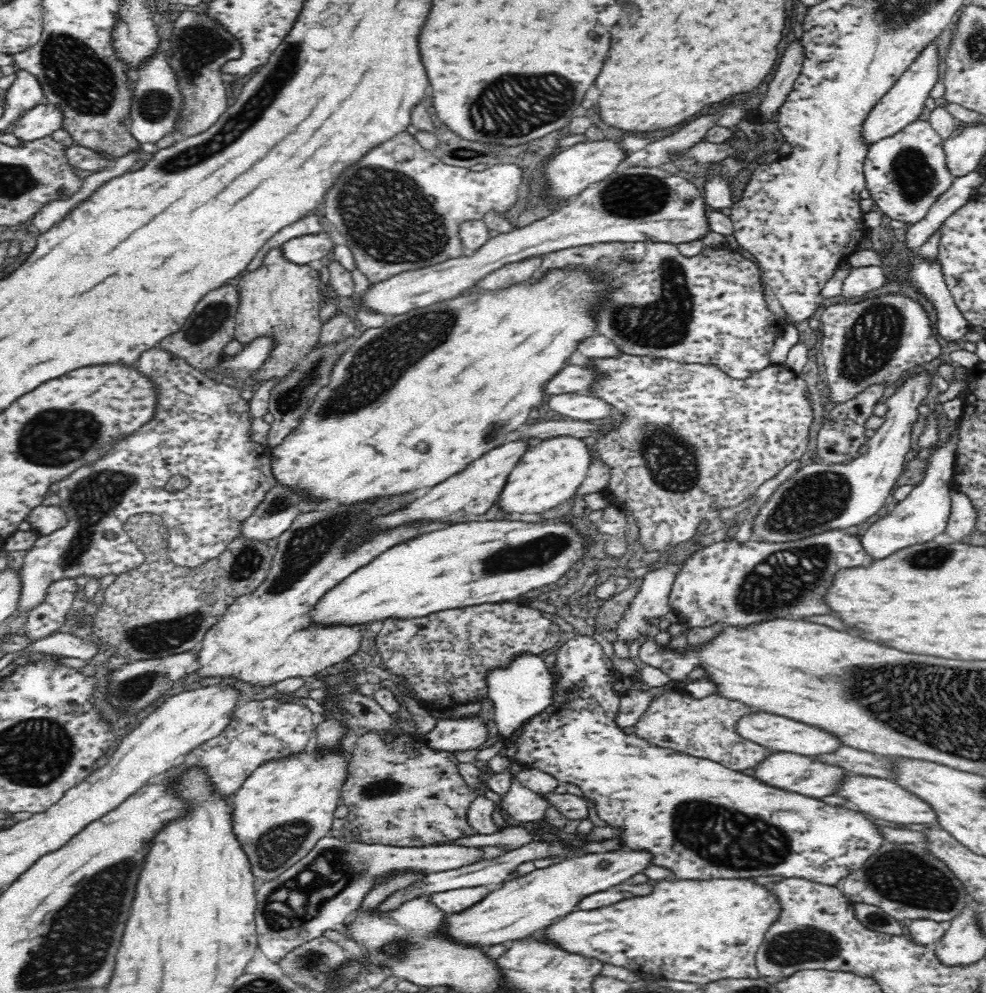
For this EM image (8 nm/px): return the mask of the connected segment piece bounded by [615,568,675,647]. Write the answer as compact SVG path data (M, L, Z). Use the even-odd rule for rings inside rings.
M674 569L649 570L642 586L627 606L623 617L617 622L617 641L632 646L636 640L649 638L648 620L664 620L670 612L668 595L675 577Z

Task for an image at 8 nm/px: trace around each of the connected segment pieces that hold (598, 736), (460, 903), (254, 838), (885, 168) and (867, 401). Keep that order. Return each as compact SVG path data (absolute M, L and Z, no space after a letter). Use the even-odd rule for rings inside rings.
M578 635L568 640L557 650L556 663L554 666L554 704L548 706L544 712L530 718L528 723L514 733L508 744L514 744L517 751L514 759L520 759L526 763L526 768L540 769L556 777L560 783L572 783L580 787L586 798L594 801L597 816L610 825L622 827L624 834L620 836L622 844L627 849L649 850L655 857L655 865L668 868L674 876L686 878L686 880L712 880L722 878L744 878L752 879L758 876L777 876L784 879L805 879L826 886L835 886L842 878L857 872L885 843L880 828L866 818L864 811L847 804L844 806L831 806L810 796L802 796L798 792L784 790L753 776L750 772L738 772L726 765L720 764L707 758L698 758L676 752L668 748L659 747L640 740L633 734L625 733L622 728L616 728L613 718L616 716L619 707L620 694L614 694L611 686L622 678L622 674L616 668L608 656L604 653L601 645L596 640L584 640L590 638L588 635Z
M501 883L475 886L474 888L457 888L431 894L433 902L449 915L461 914L479 904L494 890L498 890Z
M338 745L331 749L318 749L314 752L298 751L283 757L262 761L258 768L246 777L240 788L232 794L234 805L234 833L248 854L252 873L259 880L268 882L278 878L288 868L307 856L322 838L331 833L334 810L341 802L342 786L348 778L348 766L352 752Z
M916 120L902 132L878 140L870 146L869 156L864 161L866 188L894 225L920 222L934 202L948 191L955 177L948 169L942 137L929 121Z
M874 386L853 400L834 406L824 418L822 428L816 438L816 452L824 463L842 464L859 457L866 449L869 439L866 436L866 422L874 416L874 408L884 396L884 387Z

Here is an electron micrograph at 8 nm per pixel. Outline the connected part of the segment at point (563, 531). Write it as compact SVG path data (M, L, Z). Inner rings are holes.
M472 521L468 523L454 523L444 530L436 530L436 532L430 532L430 534L424 534L420 538L413 538L407 540L386 550L377 558L374 558L370 564L362 566L356 572L352 572L348 578L342 580L342 583L338 584L338 587L332 588L330 592L326 592L326 596L322 598L321 602L318 602L318 607L314 608L312 612L312 619L316 623L368 623L384 620L388 617L421 617L429 615L433 612L440 612L443 610L452 610L457 608L466 608L470 606L478 606L480 604L496 604L501 602L510 602L514 598L520 598L524 596L526 592L530 590L536 590L536 588L544 588L548 584L556 584L558 580L562 580L586 554L588 554L588 548L594 544L592 542L592 536L588 534L582 534L580 530L576 530L574 524L570 522L490 522L484 521Z

